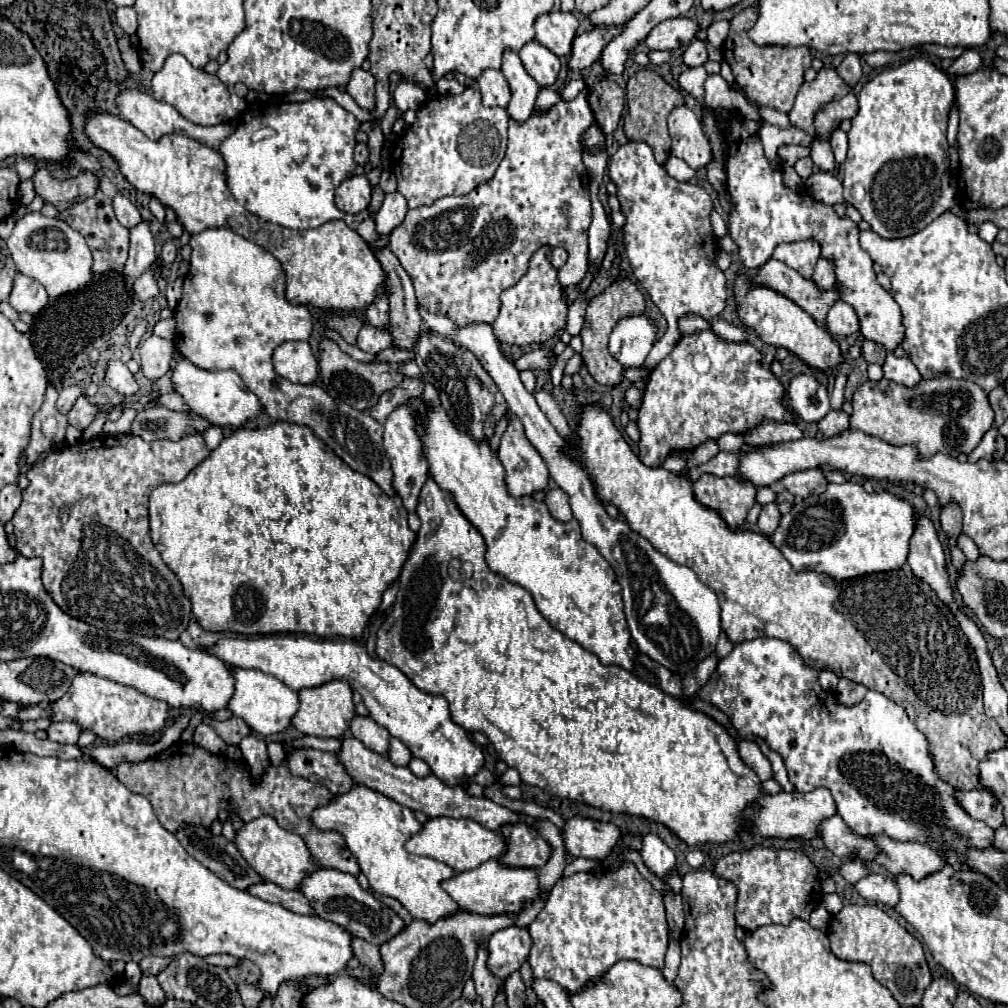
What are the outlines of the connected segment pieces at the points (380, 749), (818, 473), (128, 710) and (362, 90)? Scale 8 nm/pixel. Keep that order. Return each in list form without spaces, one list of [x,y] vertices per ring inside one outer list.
[[[356,715],[350,723],[350,731],[356,739],[360,739],[368,749],[380,753],[386,757],[386,751],[388,751],[388,739],[390,739],[390,733],[388,729],[384,729],[382,725],[378,725],[370,715],[366,717],[360,717]]]
[[[808,469],[808,471],[798,471],[792,475],[786,475],[780,485],[788,489],[792,495],[798,495],[802,499],[820,495],[828,487],[828,479],[822,469]]]
[[[78,673],[72,681],[70,691],[62,699],[52,703],[46,715],[48,713],[54,715],[54,721],[76,721],[82,729],[90,729],[102,739],[120,741],[126,735],[160,731],[168,717],[168,705],[164,701],[140,693],[134,687],[120,685],[116,681],[92,673]]]
[[[354,69],[350,75],[350,81],[346,85],[346,93],[362,107],[372,111],[374,109],[374,83],[376,79],[372,77],[370,71],[364,69]]]

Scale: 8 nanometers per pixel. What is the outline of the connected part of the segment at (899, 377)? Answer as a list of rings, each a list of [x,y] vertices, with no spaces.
[[[888,353],[882,369],[884,369],[886,379],[896,381],[904,387],[916,387],[922,381],[918,369],[914,367],[914,363],[908,357],[894,357],[892,353]]]

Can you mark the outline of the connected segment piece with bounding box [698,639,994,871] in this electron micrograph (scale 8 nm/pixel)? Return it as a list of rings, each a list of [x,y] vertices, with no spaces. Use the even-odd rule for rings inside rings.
[[[752,639],[752,641],[744,641],[744,643],[738,643],[734,645],[732,653],[724,659],[720,659],[714,675],[708,679],[708,683],[700,689],[698,693],[698,699],[714,705],[718,711],[722,711],[728,719],[730,719],[730,725],[736,729],[738,737],[740,739],[746,739],[746,741],[764,741],[772,751],[780,753],[780,757],[784,759],[784,765],[786,765],[786,771],[788,771],[788,777],[790,777],[790,783],[794,785],[796,791],[812,791],[816,787],[826,787],[832,791],[834,795],[834,801],[836,801],[836,807],[838,807],[838,813],[840,817],[848,823],[850,829],[854,829],[856,833],[864,835],[864,837],[874,837],[874,835],[886,835],[894,841],[916,841],[916,843],[938,843],[938,847],[934,847],[934,851],[942,857],[944,863],[952,865],[954,869],[964,869],[964,871],[974,871],[968,861],[964,861],[964,849],[984,849],[984,845],[992,845],[994,843],[994,829],[984,825],[982,821],[976,821],[974,817],[968,817],[968,813],[964,813],[964,809],[960,809],[960,805],[956,805],[956,797],[952,797],[952,793],[956,793],[956,787],[948,785],[948,781],[944,781],[938,773],[936,773],[936,765],[932,761],[932,753],[928,749],[928,739],[924,733],[920,733],[920,729],[916,729],[916,725],[910,721],[910,717],[906,715],[904,707],[886,699],[882,693],[878,691],[868,691],[866,697],[856,703],[856,705],[844,705],[844,703],[838,703],[836,701],[836,695],[830,693],[830,691],[824,691],[818,683],[818,675],[820,671],[818,669],[812,669],[810,665],[804,663],[804,659],[800,657],[800,653],[796,651],[794,645],[790,645],[788,641],[782,641],[782,639]],[[922,773],[930,773],[930,785],[922,779]],[[942,845],[948,845],[948,853],[944,853]]]

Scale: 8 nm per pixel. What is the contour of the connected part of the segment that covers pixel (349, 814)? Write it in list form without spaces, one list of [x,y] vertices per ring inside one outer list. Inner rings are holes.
[[[354,785],[352,791],[336,795],[332,803],[316,809],[312,813],[312,821],[318,829],[342,833],[348,849],[368,877],[370,887],[380,895],[398,899],[414,919],[436,923],[438,919],[462,913],[460,905],[456,905],[456,901],[452,901],[452,897],[442,889],[442,881],[452,879],[456,871],[432,857],[406,851],[406,841],[422,829],[422,823],[418,823],[412,809],[402,807],[390,797],[384,797],[364,785]]]

